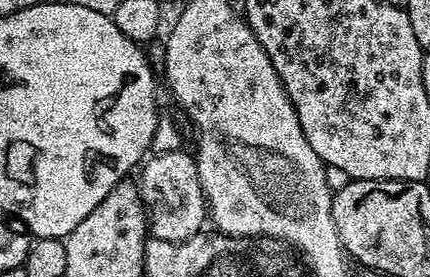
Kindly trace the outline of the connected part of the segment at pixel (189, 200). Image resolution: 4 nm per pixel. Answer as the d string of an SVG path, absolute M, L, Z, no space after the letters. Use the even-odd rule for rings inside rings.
M186 150L152 154L143 161L139 172L140 197L148 214L151 235L157 240L179 244L191 236L201 235L203 228L200 227L206 224L208 206L204 198L202 182L198 178L195 155Z

